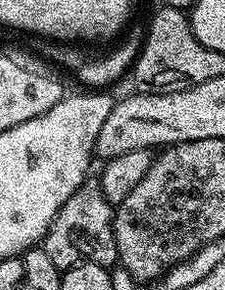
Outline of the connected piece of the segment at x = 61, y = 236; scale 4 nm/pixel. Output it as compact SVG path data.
M98 182L82 183L77 193L73 193L73 197L69 197L69 201L61 205L57 217L53 217L49 225L47 236L41 246L45 253L49 253L53 265L57 265L60 272L82 263L101 265L108 269L119 263L113 205L103 196L103 190L99 188Z

